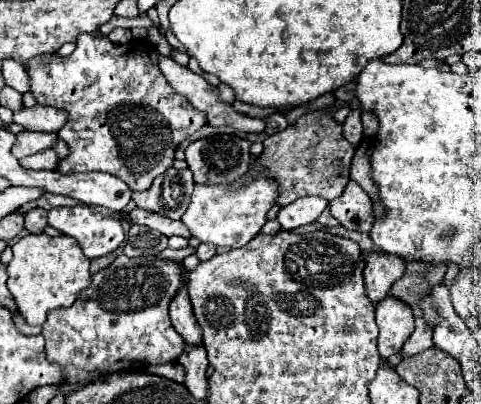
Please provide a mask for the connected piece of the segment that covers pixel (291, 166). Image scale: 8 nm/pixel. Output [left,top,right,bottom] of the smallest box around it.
[250,111,355,207]

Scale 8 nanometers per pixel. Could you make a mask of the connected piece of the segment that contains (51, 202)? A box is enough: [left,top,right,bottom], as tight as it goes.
[18,193,83,215]

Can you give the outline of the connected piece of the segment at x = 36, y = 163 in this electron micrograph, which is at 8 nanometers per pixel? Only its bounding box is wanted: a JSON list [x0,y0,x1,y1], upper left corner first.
[20,149,60,169]

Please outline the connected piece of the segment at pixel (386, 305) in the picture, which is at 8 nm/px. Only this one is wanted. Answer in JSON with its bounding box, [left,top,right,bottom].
[376,295,414,359]

